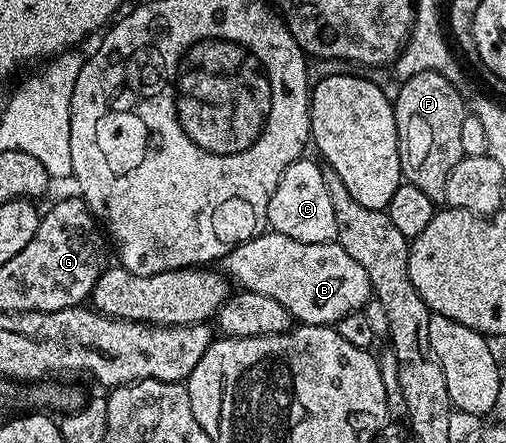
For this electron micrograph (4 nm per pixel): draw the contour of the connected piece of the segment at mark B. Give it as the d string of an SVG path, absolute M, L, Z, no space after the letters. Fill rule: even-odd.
M262 232L257 238L235 247L224 259L223 266L228 277L240 289L263 292L271 296L271 300L279 300L279 304L283 304L283 308L287 308L287 312L292 314L298 323L307 326L333 326L343 316L364 311L365 304L371 297L363 264L359 264L359 260L351 260L351 256L347 256L347 252L337 241L303 244L299 240L291 240L291 236Z

